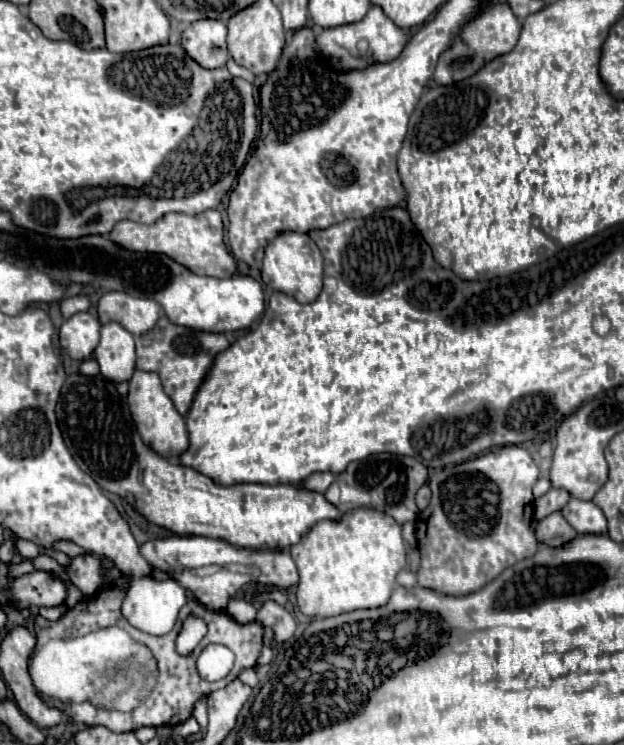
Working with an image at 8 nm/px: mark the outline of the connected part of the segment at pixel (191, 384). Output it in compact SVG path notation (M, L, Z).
M164 314L160 316L156 324L156 332L146 332L142 336L136 336L136 368L144 372L154 372L160 376L162 386L166 394L172 398L176 410L186 416L190 412L192 400L202 386L204 378L208 376L216 354L226 350L230 346L228 338L224 334L210 334L210 332L198 332L190 328L182 328L172 324Z

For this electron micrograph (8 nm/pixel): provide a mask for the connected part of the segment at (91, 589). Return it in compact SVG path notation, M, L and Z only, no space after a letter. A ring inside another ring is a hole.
M84 554L72 558L70 566L66 566L66 574L70 582L82 590L82 594L92 596L102 586L102 564L104 558L96 554Z

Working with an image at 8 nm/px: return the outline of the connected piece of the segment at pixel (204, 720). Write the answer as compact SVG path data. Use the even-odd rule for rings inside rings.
M202 696L202 698L196 700L192 716L198 720L198 724L202 728L206 728L206 724L208 724L208 696Z

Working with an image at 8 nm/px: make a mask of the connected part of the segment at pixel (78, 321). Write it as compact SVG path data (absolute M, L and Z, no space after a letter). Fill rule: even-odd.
M78 312L64 320L60 328L60 344L72 360L88 360L100 340L102 324L90 312Z

